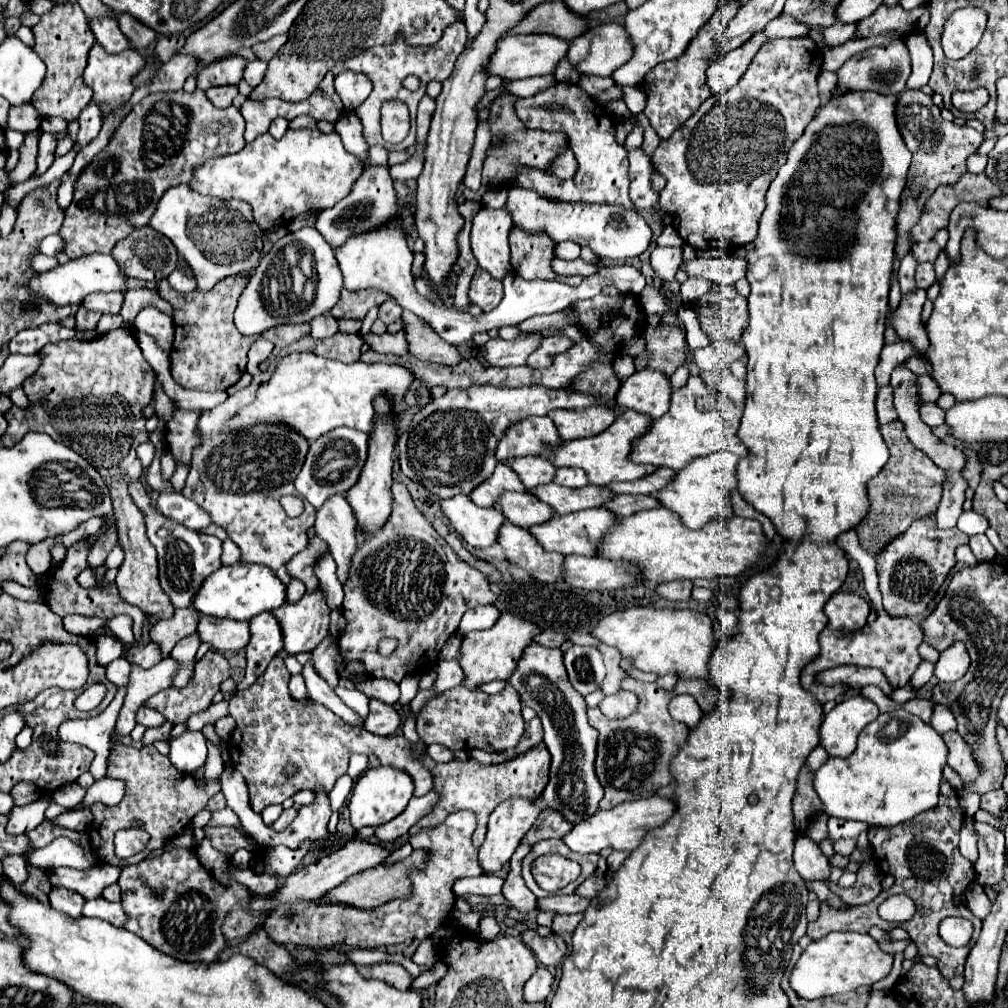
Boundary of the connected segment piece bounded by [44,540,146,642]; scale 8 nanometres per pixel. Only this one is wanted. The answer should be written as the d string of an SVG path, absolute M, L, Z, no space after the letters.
M82 540L78 542L76 546L70 546L68 548L68 554L66 558L60 562L60 566L56 570L48 570L46 576L44 576L44 600L46 604L60 616L66 616L66 614L84 614L84 616L98 616L98 618L112 618L118 614L118 606L123 606L124 614L132 616L134 620L134 630L136 630L136 640L140 642L142 640L142 626L144 626L144 620L146 615L136 606L130 605L123 601L118 593L118 589L114 584L110 588L92 588L92 590L84 590L78 582L76 582L76 576L80 574L80 570L84 570L88 564L86 564L86 556L88 556L88 542Z

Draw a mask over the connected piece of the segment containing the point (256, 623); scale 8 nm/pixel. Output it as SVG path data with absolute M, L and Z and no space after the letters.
M272 612L258 614L250 620L252 640L246 646L246 676L238 684L238 690L250 688L258 676L264 674L270 660L284 650L284 634L280 630L280 622Z

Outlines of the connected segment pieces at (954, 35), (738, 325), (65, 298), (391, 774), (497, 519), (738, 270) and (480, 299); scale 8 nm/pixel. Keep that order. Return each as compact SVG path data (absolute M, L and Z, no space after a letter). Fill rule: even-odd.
M960 8L956 10L944 28L942 48L952 60L966 56L982 38L986 28L986 14L980 8Z
M722 286L722 290L712 290L700 300L692 302L698 314L702 332L710 340L734 340L742 342L742 326L746 324L746 298L738 294L736 286Z
M90 254L86 258L70 260L46 274L36 274L28 286L34 292L36 302L46 298L48 302L52 302L56 306L66 306L66 304L78 306L92 292L112 292L112 290L126 292L128 290L126 280L128 280L128 276L124 274L124 270L116 262L116 258L112 258L112 254ZM90 286L98 286L98 290L90 288Z
M374 766L374 768L366 770L352 788L352 796L348 802L352 826L358 830L362 826L386 824L388 820L402 814L402 810L406 808L406 804L412 796L414 796L414 780L410 778L408 772L398 770L394 766Z
M454 496L442 500L442 510L450 526L474 548L488 548L496 544L500 526L506 518L496 508L480 508L468 496Z
M730 256L730 258L694 258L688 262L682 262L678 270L684 270L688 276L706 278L714 284L736 284L736 280L744 278L746 274L746 262L742 258Z
M476 270L470 284L470 302L480 306L482 310L494 310L502 300L502 282L492 278L486 270Z

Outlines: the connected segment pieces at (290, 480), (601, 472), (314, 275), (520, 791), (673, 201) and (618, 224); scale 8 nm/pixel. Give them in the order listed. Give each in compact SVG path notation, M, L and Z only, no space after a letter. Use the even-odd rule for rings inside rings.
M257 338L248 352L248 372L254 376L252 384L228 396L224 404L202 412L198 422L202 444L192 452L192 466L182 494L200 504L218 526L226 528L230 540L234 540L242 550L242 562L264 564L288 584L290 574L286 572L286 564L294 554L306 548L306 530L314 526L314 514L290 518L284 514L280 498L296 494L294 480L304 464L310 442L300 438L294 430L288 430L288 426L250 426L248 430L238 430L236 434L232 434L232 430L224 430L224 422L228 422L236 410L244 408L244 404L252 402L252 398L256 398L256 390L268 380L266 372L260 372L259 364L270 357L273 348L270 341Z
M624 410L618 414L614 424L608 430L604 430L602 434L582 438L582 440L570 440L570 442L564 442L562 446L556 446L552 450L552 462L558 468L576 466L576 468L586 470L590 484L596 484L596 486L606 486L606 484L620 482L620 480L646 478L646 474L652 474L652 470L656 470L656 466L634 464L628 458L628 454L632 452L636 438L642 438L648 432L650 424L652 424L652 418L648 418L648 414L634 414L634 410Z
M304 226L280 238L260 260L260 266L254 270L246 290L240 296L236 308L236 328L242 334L254 336L280 324L310 322L320 314L328 314L328 310L338 302L340 290L342 274L334 258L334 250L328 246L328 242L324 242L322 234L316 228ZM296 272L306 274L302 292L292 290L294 278L290 274Z
M544 742L532 746L530 750L526 750L524 754L518 754L516 758L496 764L496 766L480 766L480 762L476 762L474 758L468 758L464 762L460 760L450 760L446 764L438 764L432 762L430 756L422 756L422 762L426 768L430 768L430 772L434 774L434 790L440 792L440 802L436 804L436 808L428 814L428 818L422 818L416 826L412 826L412 830L408 832L410 836L420 834L420 830L430 830L436 828L440 822L444 822L444 818L452 812L458 810L472 810L478 818L478 828L472 836L472 844L478 848L484 842L484 834L486 834L486 822L490 812L504 802L510 796L526 796L526 798L538 798L544 790L544 786L548 784L548 768L550 768L550 754L544 746Z
M782 38L782 40L770 40L766 42L756 58L752 60L752 64L748 66L746 74L740 78L740 82L730 88L726 94L722 96L712 96L704 102L704 106L698 108L698 112L694 116L690 116L680 128L674 130L674 134L668 138L668 140L660 140L658 148L654 150L652 154L652 160L654 160L654 166L656 170L666 178L666 186L664 190L660 192L660 208L668 214L674 216L674 228L678 230L678 234L682 236L682 240L686 244L690 244L692 248L700 248L704 250L704 242L710 244L712 248L736 248L736 246L746 246L748 242L752 242L756 238L756 232L758 232L758 218L762 216L764 212L764 196L766 196L766 190L770 186L770 182L776 178L778 174L778 168L786 162L786 156L788 156L788 150L792 148L792 144L804 134L804 128L808 126L808 122L814 118L816 110L820 108L820 96L818 96L818 74L822 70L822 50L810 40L810 38Z
M510 188L506 210L512 216L516 228L526 230L526 234L544 232L552 242L576 242L578 246L590 246L600 260L626 260L640 256L652 238L652 230L646 220L634 212L624 210L622 206L608 204L586 204L586 202L560 202L548 200L546 196L536 194L528 188Z

